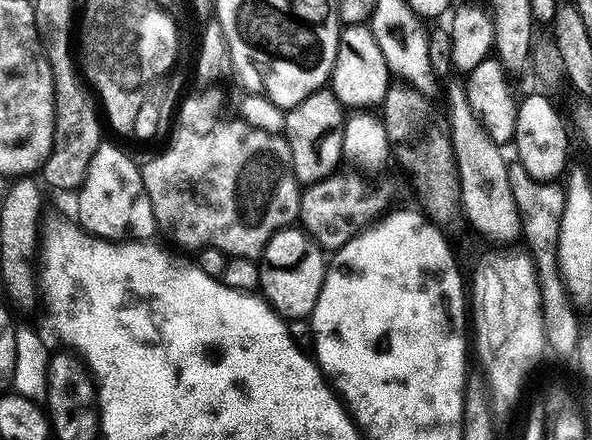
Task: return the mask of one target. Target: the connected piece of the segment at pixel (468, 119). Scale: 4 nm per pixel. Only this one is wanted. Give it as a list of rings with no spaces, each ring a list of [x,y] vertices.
[[[456,78],[448,84],[448,132],[452,136],[454,156],[457,160],[458,178],[461,180],[462,216],[480,236],[493,240],[493,245],[508,246],[511,240],[519,241],[520,215],[514,202],[514,194],[510,194],[510,178],[508,177],[509,161],[504,160],[505,149],[490,138],[490,134],[482,126],[482,122],[470,110],[470,102],[466,102],[463,79]]]

